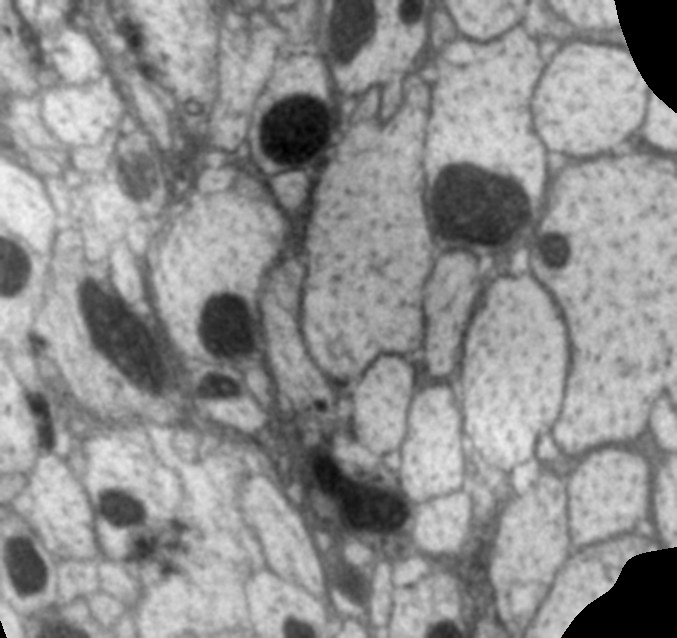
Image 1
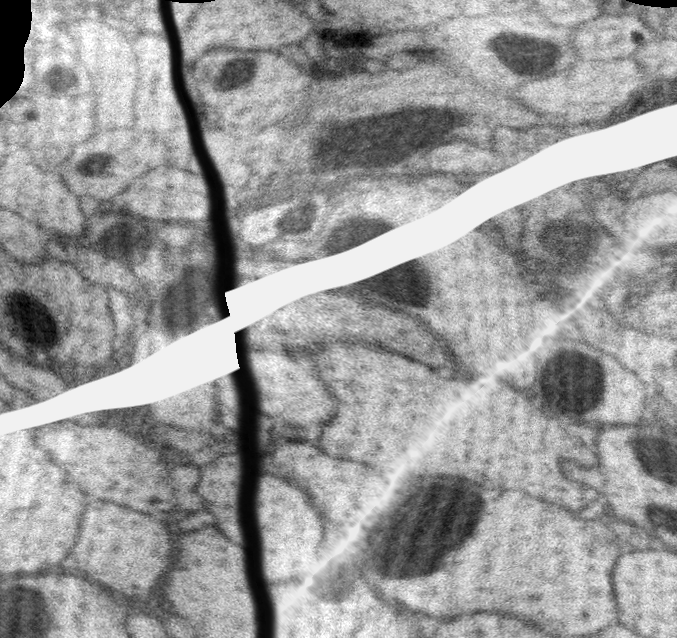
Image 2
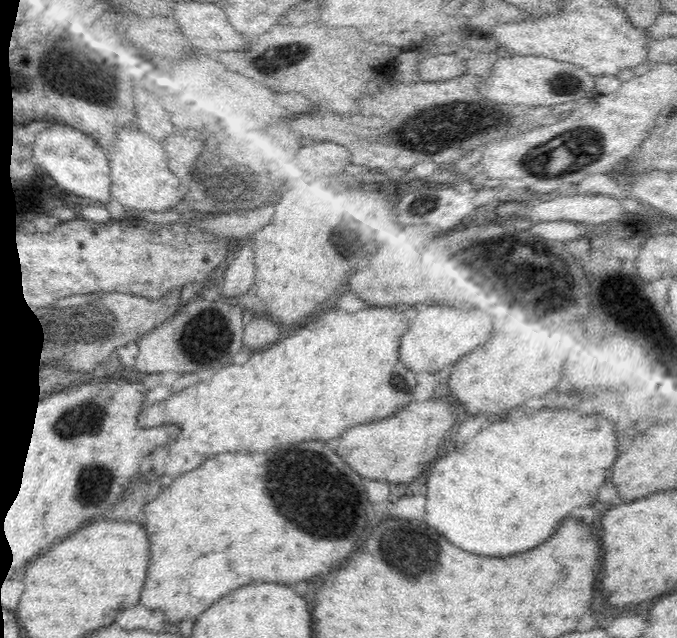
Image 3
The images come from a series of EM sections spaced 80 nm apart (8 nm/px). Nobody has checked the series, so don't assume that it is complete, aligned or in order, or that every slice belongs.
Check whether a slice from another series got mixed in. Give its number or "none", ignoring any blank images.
none

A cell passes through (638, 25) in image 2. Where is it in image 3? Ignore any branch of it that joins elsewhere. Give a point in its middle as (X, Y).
(202, 25)

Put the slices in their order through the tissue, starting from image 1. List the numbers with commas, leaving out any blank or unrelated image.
1, 2, 3

